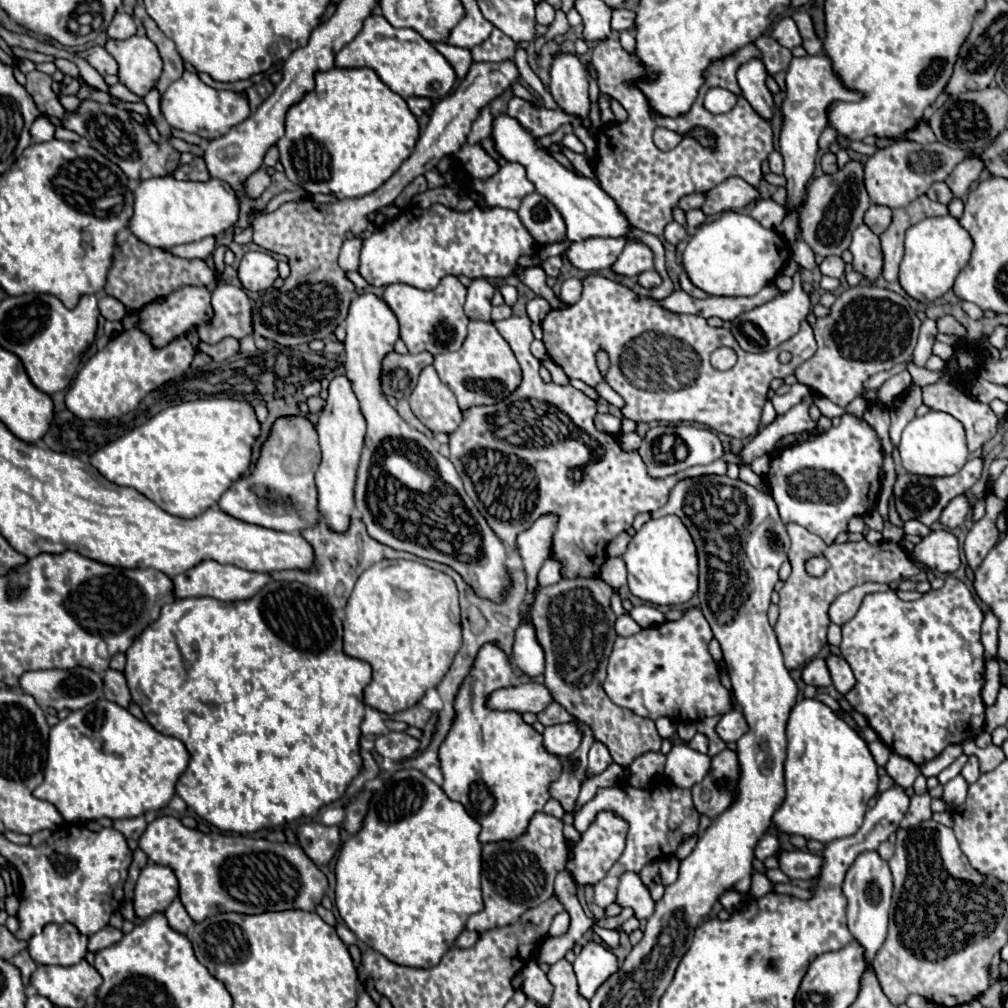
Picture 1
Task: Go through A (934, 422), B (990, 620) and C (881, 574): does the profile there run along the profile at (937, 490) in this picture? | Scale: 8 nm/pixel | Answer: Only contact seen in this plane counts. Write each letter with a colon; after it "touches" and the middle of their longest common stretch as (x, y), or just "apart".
A: touches (936, 476)
B: apart
C: apart

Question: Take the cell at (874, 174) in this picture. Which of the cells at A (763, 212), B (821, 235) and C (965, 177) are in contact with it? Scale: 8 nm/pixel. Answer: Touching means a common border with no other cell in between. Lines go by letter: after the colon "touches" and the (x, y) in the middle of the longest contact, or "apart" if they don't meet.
A: apart
B: touches (865, 186)
C: touches (955, 166)

